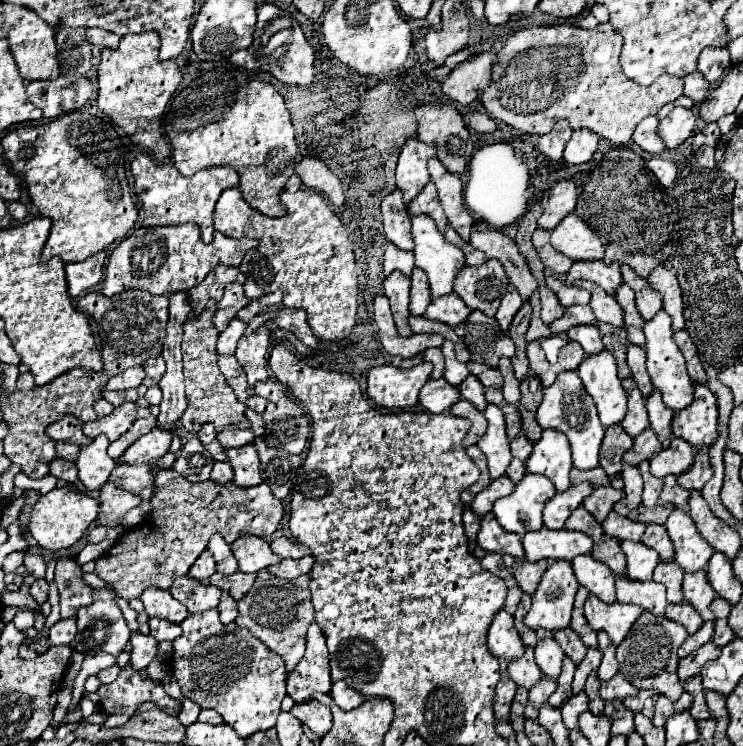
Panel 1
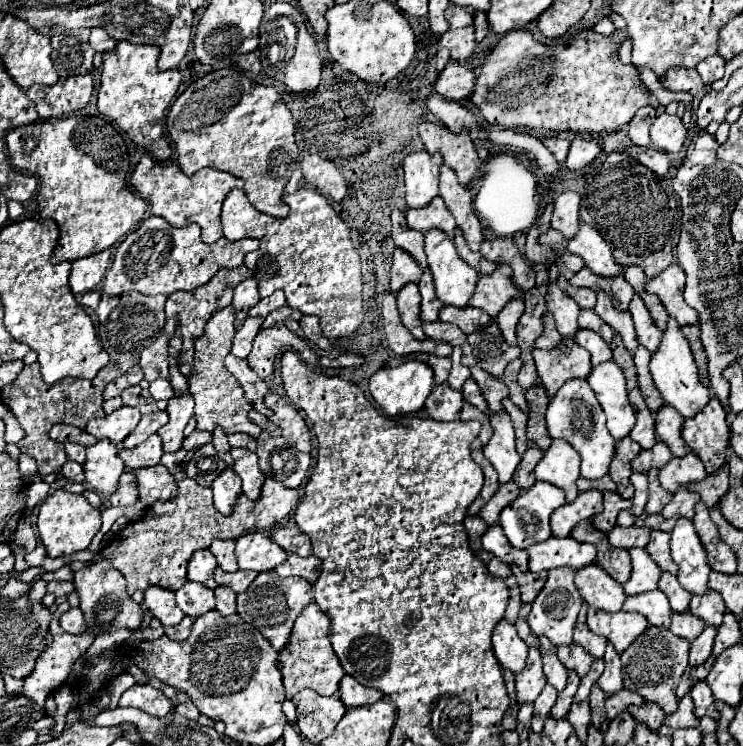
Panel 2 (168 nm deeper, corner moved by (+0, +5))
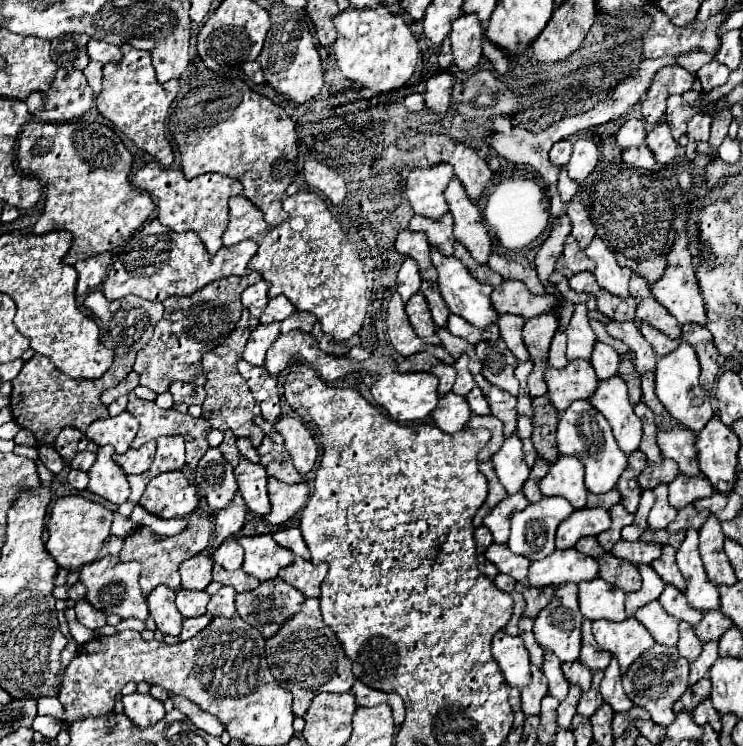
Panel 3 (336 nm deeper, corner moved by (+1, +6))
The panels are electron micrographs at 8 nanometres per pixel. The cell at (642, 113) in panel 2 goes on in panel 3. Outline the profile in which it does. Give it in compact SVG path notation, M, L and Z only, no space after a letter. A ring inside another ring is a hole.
M630 118L622 124L622 128L616 136L616 142L620 144L620 148L630 148L630 146L644 144L644 138L646 138L644 122L638 120L638 118Z

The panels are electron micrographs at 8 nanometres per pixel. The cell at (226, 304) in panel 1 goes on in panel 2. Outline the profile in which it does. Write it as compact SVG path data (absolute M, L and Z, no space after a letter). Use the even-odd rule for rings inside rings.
M249 277L247 281L239 283L235 287L235 295L233 295L233 307L237 309L237 321L235 327L239 329L243 325L243 319L247 319L247 311L251 307L255 307L255 303L259 303L259 289L257 289L257 279Z

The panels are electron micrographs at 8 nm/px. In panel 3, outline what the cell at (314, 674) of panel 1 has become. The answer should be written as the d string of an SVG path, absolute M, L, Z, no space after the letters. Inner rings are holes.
M306 598L302 610L294 614L294 618L290 618L290 622L286 622L286 626L282 626L274 638L266 640L266 656L272 676L292 692L292 710L296 716L306 712L310 698L322 692L324 684L328 684L328 692L348 692L356 680L350 670L352 662L346 658L340 642L322 620L318 598Z

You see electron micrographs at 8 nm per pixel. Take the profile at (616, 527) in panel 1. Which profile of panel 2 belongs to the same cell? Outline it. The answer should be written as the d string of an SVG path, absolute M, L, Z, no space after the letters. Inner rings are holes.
M615 527L615 531L609 533L609 543L619 549L633 549L633 547L647 547L649 529L643 527Z

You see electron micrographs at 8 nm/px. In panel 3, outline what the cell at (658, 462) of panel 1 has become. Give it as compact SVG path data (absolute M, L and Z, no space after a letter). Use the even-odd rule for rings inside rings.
M678 474L668 484L668 500L674 508L692 504L696 498L706 498L712 492L714 492L714 488L710 486L710 480L706 480L702 474L698 474L698 476Z

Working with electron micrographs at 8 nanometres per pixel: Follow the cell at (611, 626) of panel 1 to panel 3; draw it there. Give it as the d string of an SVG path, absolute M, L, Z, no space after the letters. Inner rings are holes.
M626 618L624 622L594 620L592 634L600 648L618 658L622 672L626 672L630 662L634 662L642 650L648 650L654 644L652 634L636 618Z

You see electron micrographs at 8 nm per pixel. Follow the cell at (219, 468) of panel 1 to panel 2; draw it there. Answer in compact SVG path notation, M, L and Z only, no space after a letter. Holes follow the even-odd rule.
M229 467L225 469L213 483L213 495L215 495L215 507L221 515L231 515L237 499L241 497L241 479L237 473Z

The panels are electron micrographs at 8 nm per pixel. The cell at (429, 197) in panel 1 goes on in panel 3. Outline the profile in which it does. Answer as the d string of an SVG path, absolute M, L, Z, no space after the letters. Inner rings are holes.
M446 212L440 218L428 218L428 216L418 216L414 214L408 226L412 232L422 230L428 236L430 246L438 246L442 254L452 254L454 252L454 236L452 236L452 214Z

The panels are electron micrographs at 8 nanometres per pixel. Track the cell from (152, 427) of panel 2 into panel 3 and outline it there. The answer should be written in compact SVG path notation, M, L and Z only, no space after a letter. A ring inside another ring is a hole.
M134 392L128 394L128 412L134 414L140 422L140 430L132 442L132 448L140 448L144 442L156 440L158 436L190 434L190 438L194 438L194 444L190 444L188 448L190 460L186 460L190 468L196 468L198 460L210 448L206 442L206 432L210 430L210 424L204 418L192 418L190 414L180 414L174 408L162 410L154 402L140 400Z

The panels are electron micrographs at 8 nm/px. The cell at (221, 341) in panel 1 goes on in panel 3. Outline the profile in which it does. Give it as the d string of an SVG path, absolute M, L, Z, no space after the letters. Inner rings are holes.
M274 322L256 326L250 332L250 338L248 338L246 346L244 346L242 358L246 362L250 362L252 366L262 366L268 346L270 346L270 342L274 342L274 338L278 338L278 334L280 334L280 330L278 330L278 324L274 324Z

